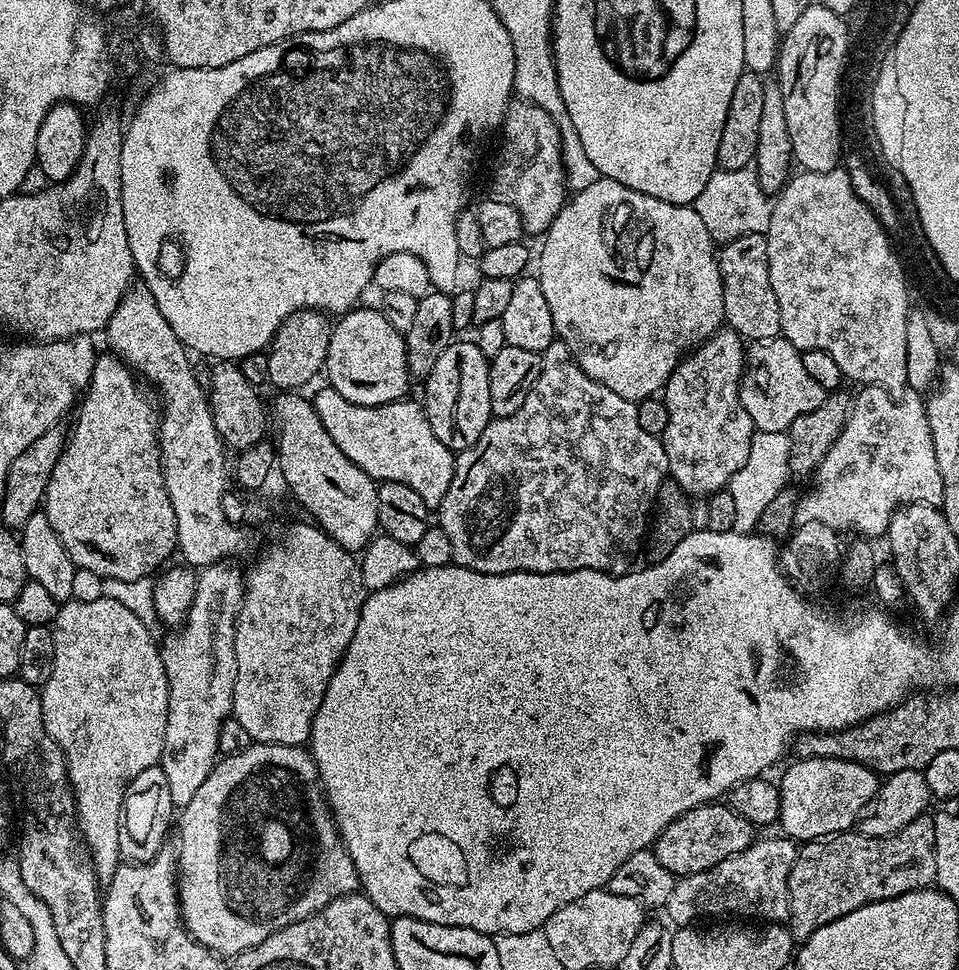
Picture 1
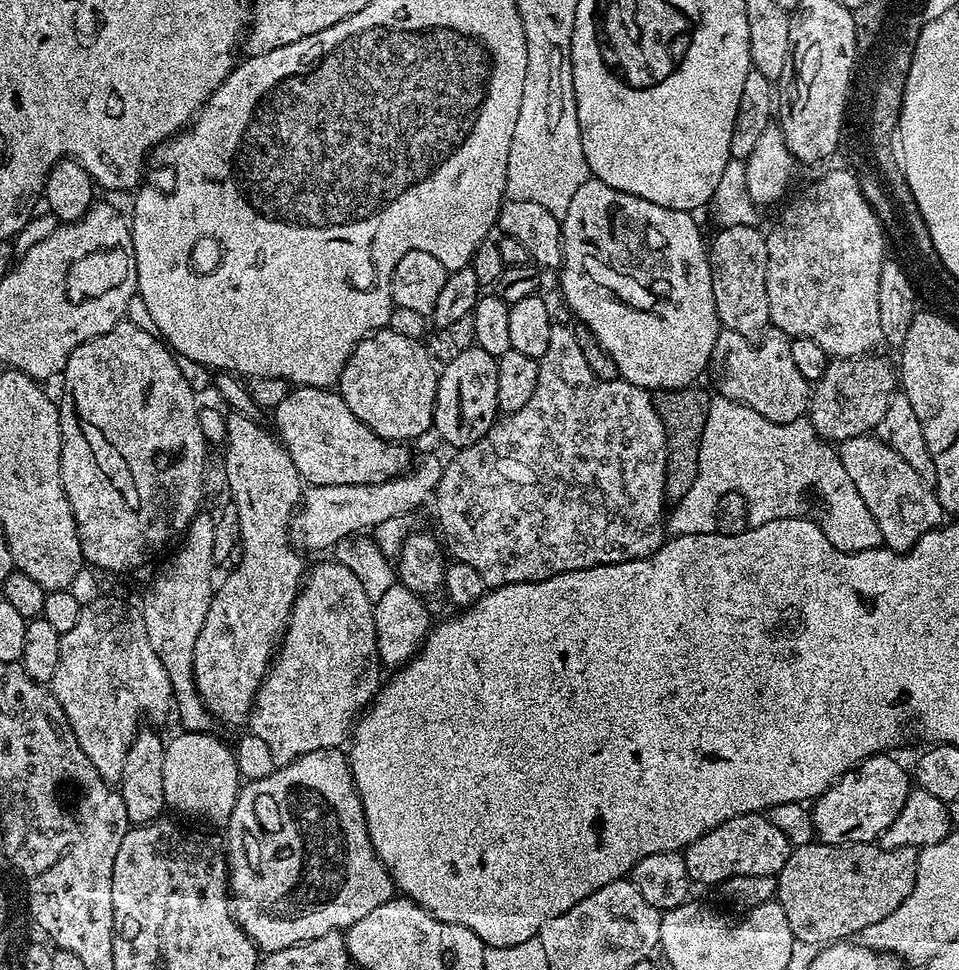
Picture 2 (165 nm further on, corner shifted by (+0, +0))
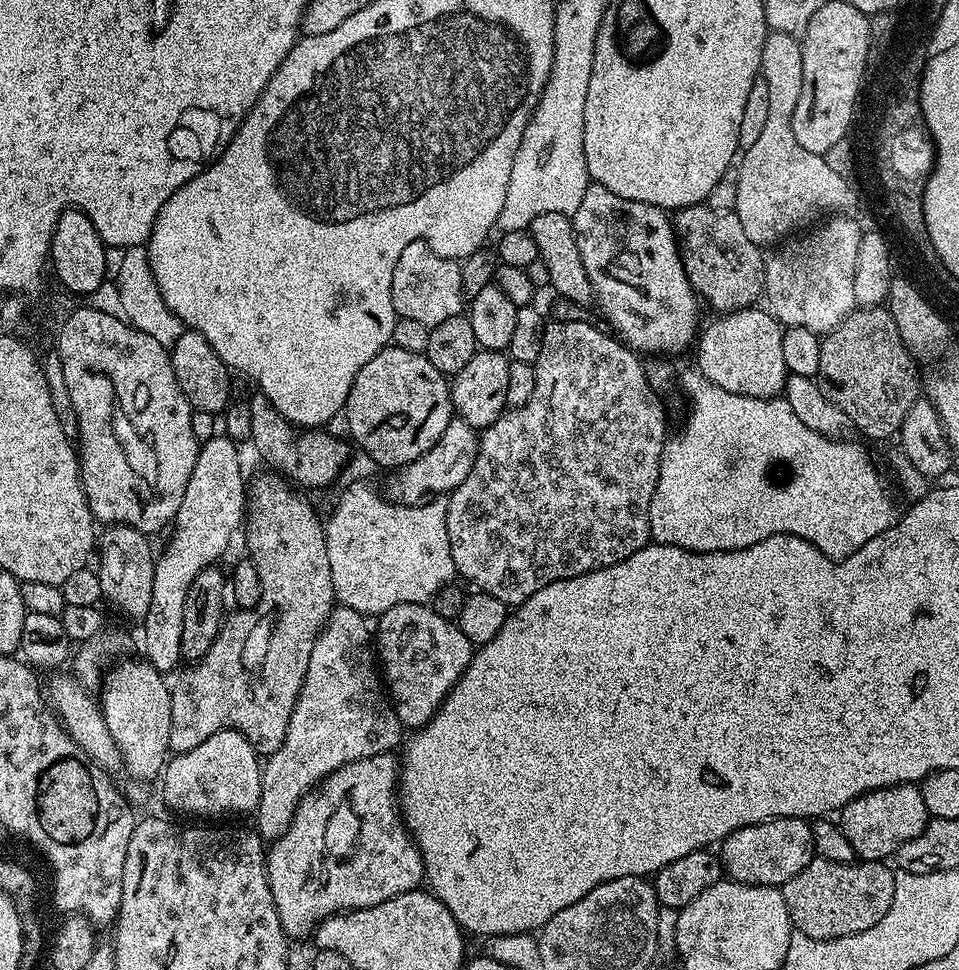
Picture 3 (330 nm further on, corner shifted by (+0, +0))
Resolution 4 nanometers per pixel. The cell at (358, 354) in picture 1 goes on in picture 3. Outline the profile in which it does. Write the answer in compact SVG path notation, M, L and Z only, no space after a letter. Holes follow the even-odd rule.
M395 346L383 348L354 378L348 400L344 404L342 420L348 423L351 443L361 448L376 464L388 470L405 468L414 458L422 458L430 446L437 444L446 434L446 426L454 419L452 389L449 381L428 361L428 357Z

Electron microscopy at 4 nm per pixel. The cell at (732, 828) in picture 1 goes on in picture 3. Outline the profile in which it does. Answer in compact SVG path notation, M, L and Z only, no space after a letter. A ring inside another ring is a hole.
M774 816L771 820L742 826L719 845L718 859L727 879L737 880L739 884L783 886L814 859L812 825L803 816Z

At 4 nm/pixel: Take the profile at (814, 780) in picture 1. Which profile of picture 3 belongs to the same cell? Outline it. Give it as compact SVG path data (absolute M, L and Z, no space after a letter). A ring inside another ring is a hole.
M895 784L893 788L864 792L838 813L840 829L846 834L850 846L854 846L857 857L881 862L895 857L898 849L910 838L922 834L929 819L926 802L922 802L922 794L916 784Z

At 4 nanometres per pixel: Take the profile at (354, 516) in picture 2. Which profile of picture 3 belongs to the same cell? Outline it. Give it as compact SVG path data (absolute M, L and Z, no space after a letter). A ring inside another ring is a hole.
M454 418L450 426L446 426L446 434L422 458L414 458L405 468L395 469L394 474L388 480L388 488L392 491L391 499L397 504L419 505L433 498L451 494L462 482L466 482L466 474L476 461L476 455L480 453L480 438L477 429L471 428L466 421Z

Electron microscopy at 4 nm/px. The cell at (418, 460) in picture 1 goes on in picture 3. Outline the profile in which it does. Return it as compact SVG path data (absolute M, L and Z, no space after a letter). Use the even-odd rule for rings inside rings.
M253 396L253 400L247 401L252 431L250 444L251 447L256 447L257 454L268 463L265 465L295 482L301 489L322 488L334 483L336 475L343 470L344 463L348 460L349 445L344 445L338 437L324 432L328 430L293 430L282 418L282 414L273 410L265 396Z

